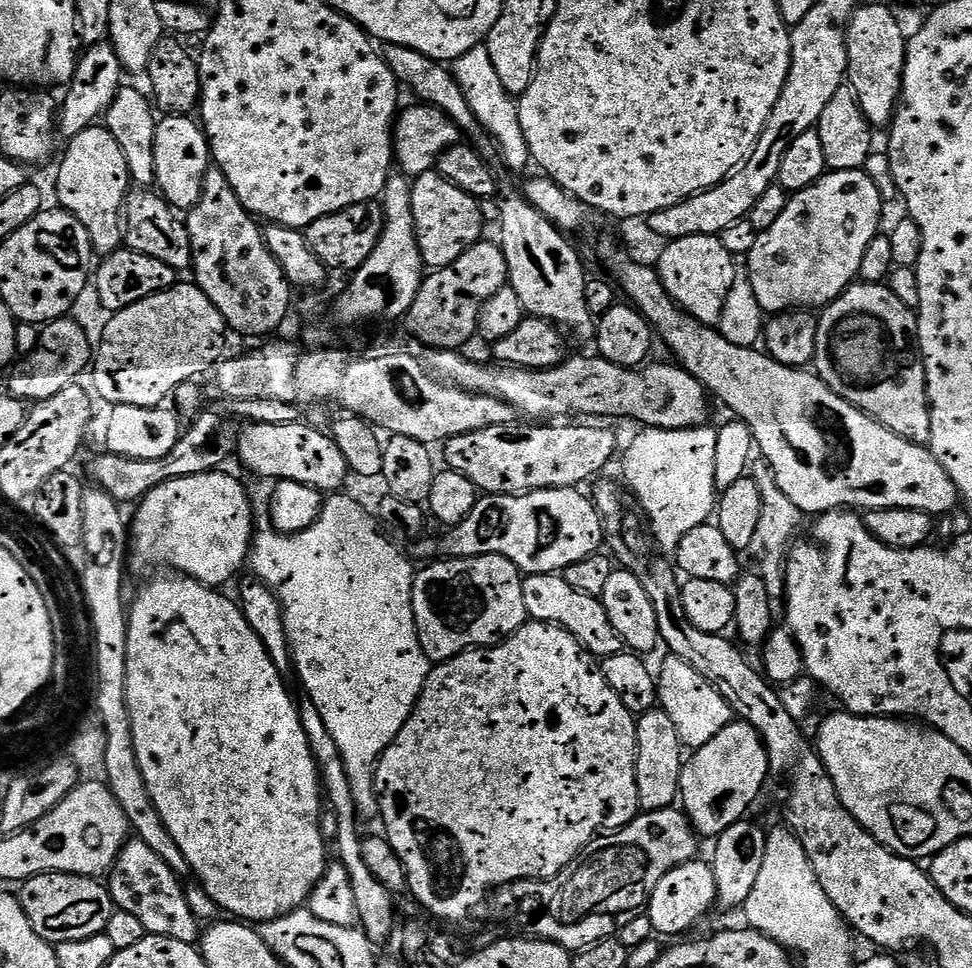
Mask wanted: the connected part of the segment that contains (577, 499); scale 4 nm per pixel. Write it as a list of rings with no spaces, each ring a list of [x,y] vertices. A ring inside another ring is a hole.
[[[575,487],[543,488],[519,496],[481,495],[468,517],[443,537],[443,555],[448,558],[501,556],[529,576],[563,573],[566,566],[597,555],[601,551],[600,543],[606,540],[604,523],[595,503],[580,492],[583,491]]]

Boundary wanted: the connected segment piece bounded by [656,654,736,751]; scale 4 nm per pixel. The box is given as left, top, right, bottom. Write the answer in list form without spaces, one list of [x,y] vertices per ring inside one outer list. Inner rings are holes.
[[[671,654],[665,655],[662,668],[657,673],[657,699],[661,708],[673,719],[681,745],[696,751],[716,738],[735,719],[735,712],[714,685],[694,670],[688,662]]]

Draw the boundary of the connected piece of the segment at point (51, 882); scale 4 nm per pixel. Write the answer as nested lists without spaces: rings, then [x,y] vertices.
[[[44,872],[23,881],[18,895],[34,930],[53,946],[101,935],[114,911],[112,893],[99,879],[69,872]]]

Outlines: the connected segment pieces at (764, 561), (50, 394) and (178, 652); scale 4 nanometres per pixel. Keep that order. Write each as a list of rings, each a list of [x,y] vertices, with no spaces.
[[[757,459],[751,465],[750,474],[762,494],[762,515],[758,518],[757,533],[754,534],[748,552],[750,556],[756,557],[757,571],[766,582],[768,596],[778,600],[784,594],[784,565],[788,561],[791,546],[799,535],[797,532],[804,520],[804,513],[798,510],[798,506],[795,506],[782,490],[779,490],[773,467],[767,460]]]
[[[61,318],[50,321],[40,328],[38,346],[29,355],[23,357],[11,369],[12,377],[8,380],[7,395],[25,402],[39,402],[46,398],[54,398],[58,390],[66,390],[66,386],[77,383],[81,379],[84,367],[94,360],[94,344],[88,341],[84,328],[76,320]]]
[[[164,574],[161,580],[152,580],[140,593],[136,596],[136,601],[131,601],[130,611],[127,613],[128,622],[128,665],[125,670],[125,688],[126,698],[128,699],[129,716],[132,719],[133,728],[133,744],[134,754],[137,755],[138,766],[141,768],[142,778],[145,779],[146,790],[149,791],[149,796],[153,800],[154,806],[161,815],[162,822],[165,823],[166,830],[174,833],[177,846],[179,846],[182,854],[189,863],[191,871],[194,873],[195,879],[202,887],[204,892],[216,904],[217,909],[221,913],[229,912],[229,917],[235,918],[240,922],[247,922],[252,926],[259,926],[265,924],[267,920],[277,920],[280,916],[288,916],[290,913],[303,909],[309,903],[309,896],[315,889],[316,884],[325,874],[325,869],[330,863],[328,857],[329,846],[320,829],[320,820],[322,815],[322,808],[320,808],[320,800],[322,804],[322,781],[320,769],[317,768],[316,760],[312,756],[310,742],[308,741],[306,730],[303,728],[303,722],[300,720],[300,713],[298,711],[297,701],[292,701],[292,696],[288,693],[288,688],[284,685],[285,677],[280,675],[275,669],[274,662],[271,661],[270,654],[260,641],[258,634],[254,632],[250,625],[248,625],[247,618],[241,612],[241,605],[235,599],[227,600],[223,596],[223,591],[217,590],[215,587],[200,584],[197,580],[191,580],[183,574]]]

